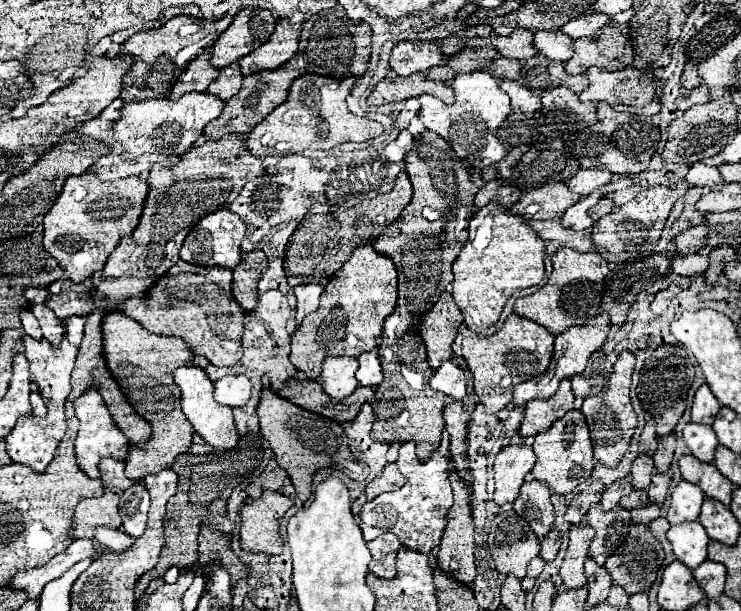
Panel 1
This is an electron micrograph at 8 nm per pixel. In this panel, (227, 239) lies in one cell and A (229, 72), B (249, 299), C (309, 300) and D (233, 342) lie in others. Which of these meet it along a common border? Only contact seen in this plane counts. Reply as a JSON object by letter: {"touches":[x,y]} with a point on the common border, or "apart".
{"A":"apart","B":{"touches":[239,262]},"C":"apart","D":{"touches":[217,266]}}

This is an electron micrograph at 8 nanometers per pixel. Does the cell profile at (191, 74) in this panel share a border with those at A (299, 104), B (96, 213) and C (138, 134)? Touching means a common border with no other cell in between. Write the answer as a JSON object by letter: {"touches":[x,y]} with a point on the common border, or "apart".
{"A":"apart","B":"apart","C":{"touches":[186,93]}}

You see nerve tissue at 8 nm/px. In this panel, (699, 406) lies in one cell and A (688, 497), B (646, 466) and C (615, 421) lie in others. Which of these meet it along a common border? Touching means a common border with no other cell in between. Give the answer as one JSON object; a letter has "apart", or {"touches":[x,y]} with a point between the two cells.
{"A":"apart","B":"apart","C":"apart"}

